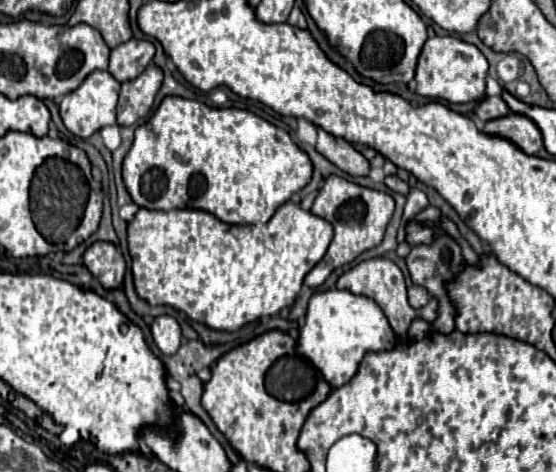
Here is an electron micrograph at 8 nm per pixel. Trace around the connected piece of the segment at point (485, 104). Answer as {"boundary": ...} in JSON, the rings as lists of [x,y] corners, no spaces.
{"boundary":[[[484,96],[478,102],[474,114],[476,114],[476,118],[480,118],[484,122],[484,120],[490,120],[490,118],[508,114],[508,106],[506,106],[506,102],[500,96]]]}

